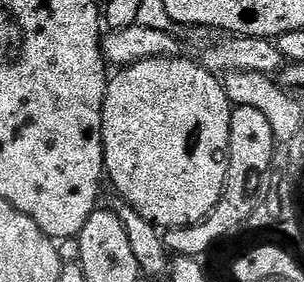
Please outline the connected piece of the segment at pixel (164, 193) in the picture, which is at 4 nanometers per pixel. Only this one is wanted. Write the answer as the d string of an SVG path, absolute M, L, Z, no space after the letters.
M185 55L175 57L156 57L146 61L137 61L131 66L122 68L108 78L105 87L105 106L103 107L103 131L101 138L105 144L105 171L107 181L117 188L116 196L135 209L145 220L162 230L182 229L188 225L197 225L210 211L217 206L223 195L225 176L229 166L229 140L231 139L231 115L234 104L229 100L222 78L196 60L188 61Z

